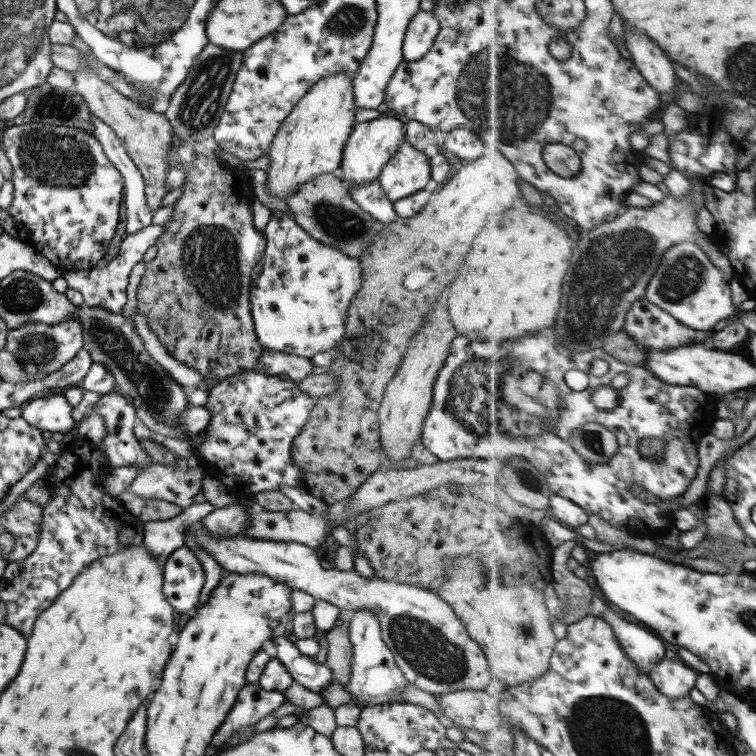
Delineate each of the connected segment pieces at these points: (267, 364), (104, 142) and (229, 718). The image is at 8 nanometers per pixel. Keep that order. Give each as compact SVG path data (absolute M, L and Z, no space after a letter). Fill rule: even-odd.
M262 349L257 363L252 370L263 372L267 376L279 376L285 374L291 381L298 381L311 374L313 364L309 358L282 353L269 349Z
M89 112L89 117L93 123L92 136L96 138L105 156L122 176L122 220L126 223L126 235L135 234L151 225L153 215L146 202L143 177L113 130L103 120L95 118L91 112Z
M249 683L239 689L232 708L206 747L208 754L224 749L227 745L226 740L232 733L239 731L239 728L254 725L282 706L285 703L283 692L266 692L256 684Z

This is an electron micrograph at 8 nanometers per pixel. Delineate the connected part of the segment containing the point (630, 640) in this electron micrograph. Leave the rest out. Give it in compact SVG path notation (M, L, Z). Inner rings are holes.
M607 608L601 617L610 623L629 657L644 673L649 674L653 665L657 665L657 662L665 657L668 648L672 647L651 628L644 624L628 622L610 608Z

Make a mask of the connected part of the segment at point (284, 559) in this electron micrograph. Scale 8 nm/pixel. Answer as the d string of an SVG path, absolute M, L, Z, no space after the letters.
M201 520L185 527L183 536L193 537L201 549L226 571L265 574L273 582L281 582L291 589L301 590L314 600L324 600L343 610L371 610L380 626L380 637L391 651L395 665L408 683L432 695L459 690L487 689L492 675L487 674L486 658L481 647L469 638L463 623L447 602L435 592L418 586L386 581L375 576L363 578L354 570L324 568L319 565L320 555L308 546L295 542L275 542L247 538L242 533L213 538L205 532Z

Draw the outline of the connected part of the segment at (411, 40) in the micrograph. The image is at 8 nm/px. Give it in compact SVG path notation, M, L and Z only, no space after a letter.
M417 10L409 20L402 40L404 60L419 60L431 48L435 35L439 32L439 22L429 11Z

